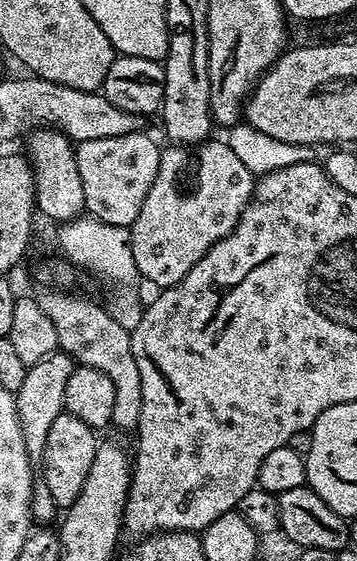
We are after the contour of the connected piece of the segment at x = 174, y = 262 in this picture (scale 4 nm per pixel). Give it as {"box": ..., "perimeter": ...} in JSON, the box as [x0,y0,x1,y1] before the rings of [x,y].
{"box":[129,140,256,288],"perimeter":[[[226,140],[199,142],[194,148],[182,145],[186,164],[180,172],[174,170],[172,178],[156,176],[164,184],[152,184],[148,196],[144,196],[144,208],[140,216],[129,226],[132,257],[143,279],[145,277],[157,288],[174,286],[240,220],[244,208],[254,197],[256,176],[244,166],[232,152]]]}

